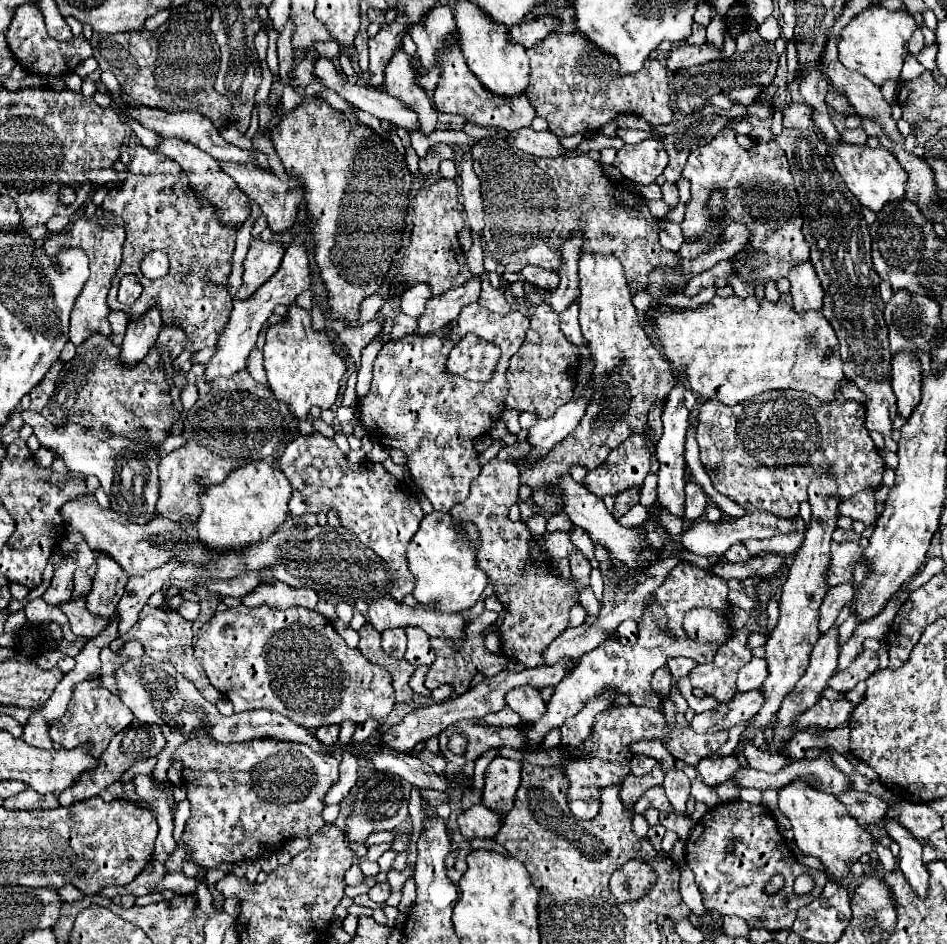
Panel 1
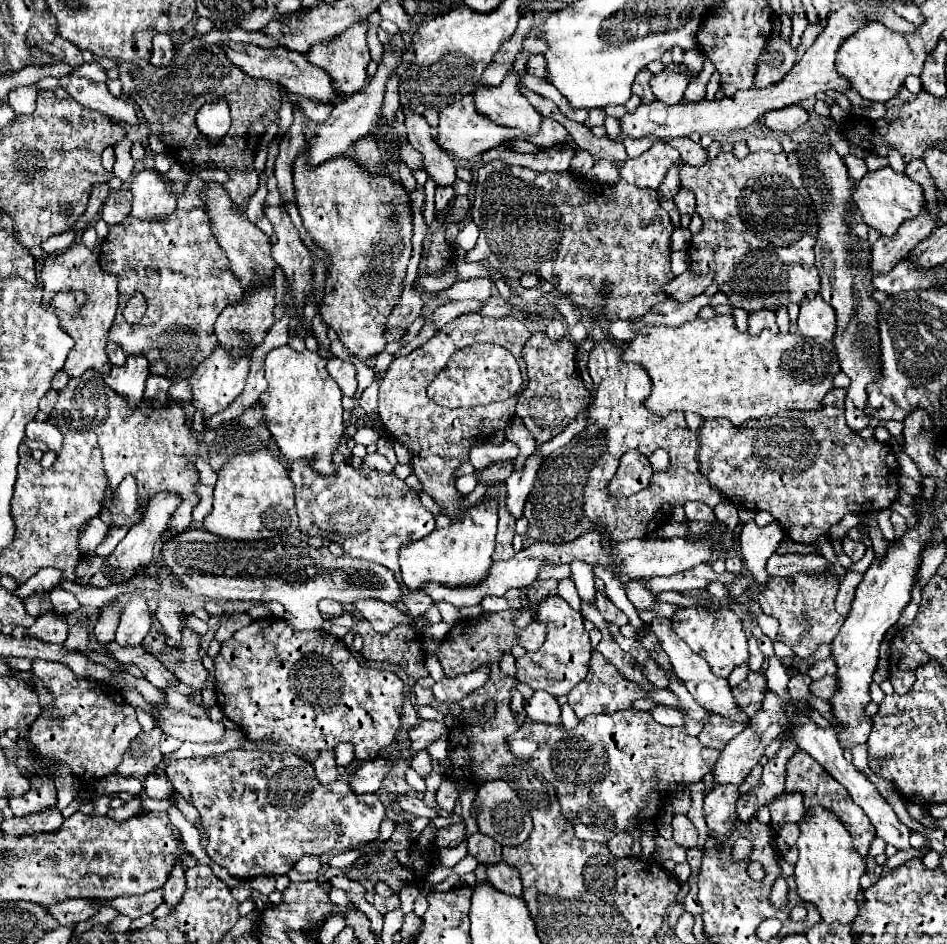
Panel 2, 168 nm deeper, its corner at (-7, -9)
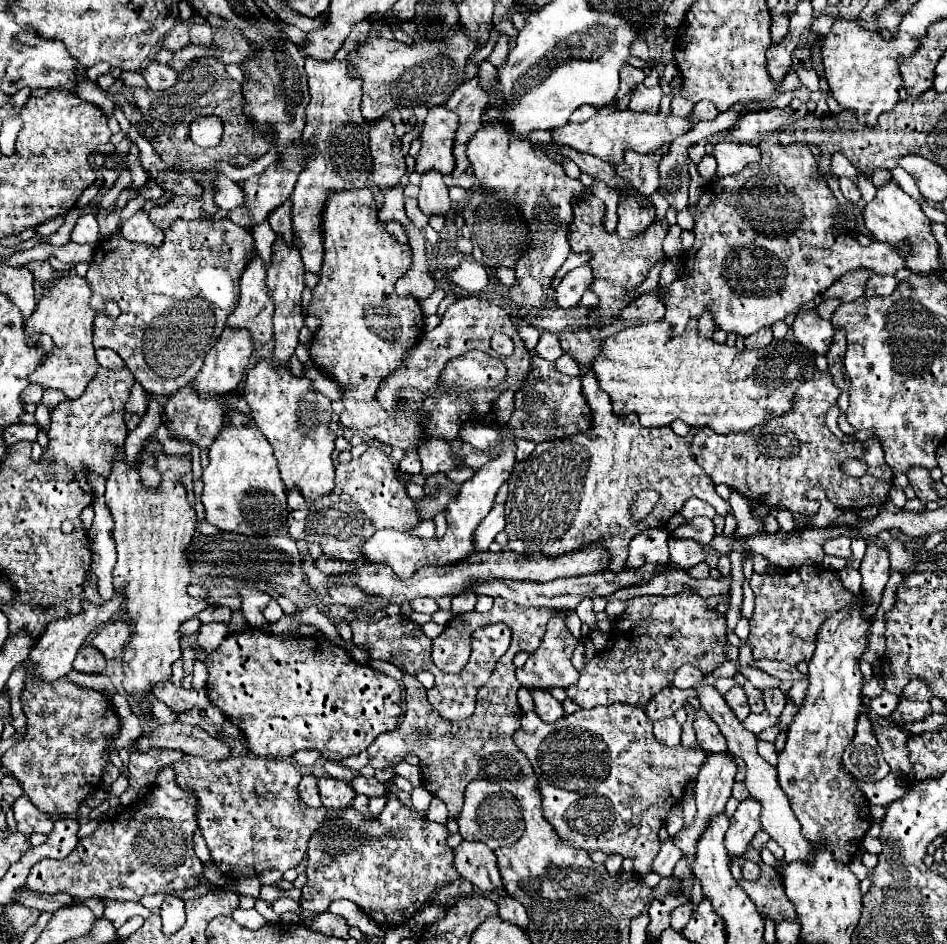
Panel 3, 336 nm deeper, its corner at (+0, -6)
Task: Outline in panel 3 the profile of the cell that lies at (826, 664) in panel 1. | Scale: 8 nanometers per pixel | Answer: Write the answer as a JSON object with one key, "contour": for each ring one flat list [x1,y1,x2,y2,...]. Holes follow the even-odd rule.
{"contour":[[748,797,744,801,740,801,732,821,730,821,730,829,726,831,726,849,730,853,730,857,738,857,746,851,748,843,752,841,752,837,756,835,756,831,760,831,760,805,758,801,754,801,754,797]]}

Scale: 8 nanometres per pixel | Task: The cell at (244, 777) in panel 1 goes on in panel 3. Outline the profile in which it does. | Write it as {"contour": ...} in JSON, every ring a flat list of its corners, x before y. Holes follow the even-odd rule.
{"contour":[[184,755,182,761,176,761,170,767,178,773,178,785,194,793,198,801,198,827,210,849,214,865,226,877,240,879,266,869,278,869,284,873,286,869,296,867,306,855,310,837,326,825,326,819,342,815,342,809,326,809,324,805,314,809,302,805,302,799,298,797,300,771,290,761,274,757,264,759,256,755,230,755,220,761,206,761,196,755]]}

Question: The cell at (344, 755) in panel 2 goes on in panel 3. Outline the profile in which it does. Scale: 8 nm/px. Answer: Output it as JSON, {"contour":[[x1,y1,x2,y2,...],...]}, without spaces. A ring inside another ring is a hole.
{"contour":[[296,751,294,753,294,759,300,763,300,765,304,765,304,767,308,767,308,765,314,765,318,759,320,759,320,753,318,751]]}

